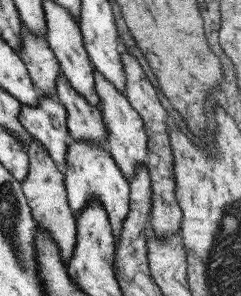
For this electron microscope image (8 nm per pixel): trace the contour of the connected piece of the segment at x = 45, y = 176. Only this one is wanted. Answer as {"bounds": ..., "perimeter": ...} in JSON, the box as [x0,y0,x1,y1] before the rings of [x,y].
{"bounds":[22,139,77,266],"perimeter":[[[33,139],[28,146],[28,159],[28,173],[22,182],[22,191],[28,200],[34,220],[39,228],[45,229],[59,245],[62,261],[67,266],[76,243],[77,225],[74,212],[69,206],[64,173],[57,168],[47,149],[37,139]]]}

